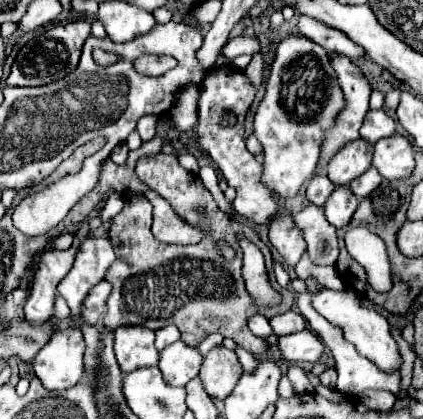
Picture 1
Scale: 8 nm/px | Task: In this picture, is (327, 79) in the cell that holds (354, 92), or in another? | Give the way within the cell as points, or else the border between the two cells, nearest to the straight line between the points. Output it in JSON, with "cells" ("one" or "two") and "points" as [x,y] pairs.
{"cells":"two","points":[[333,126],[336,123],[338,113],[341,113],[341,110],[345,108],[345,97],[341,86],[339,86],[337,73],[331,64],[331,58]]}

